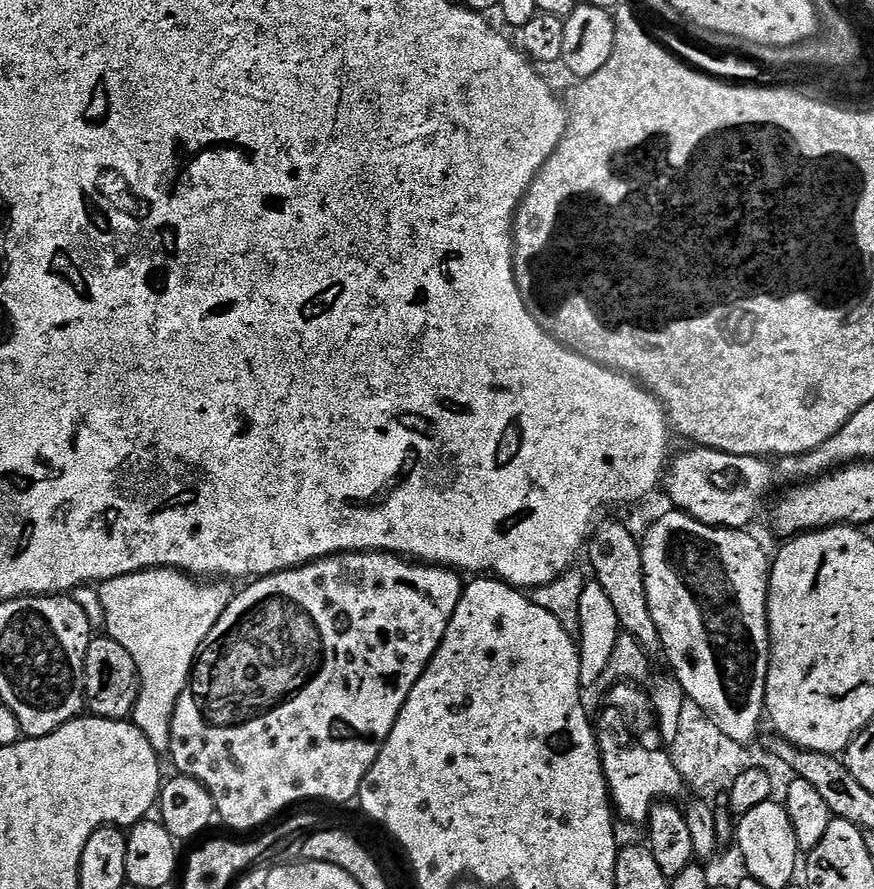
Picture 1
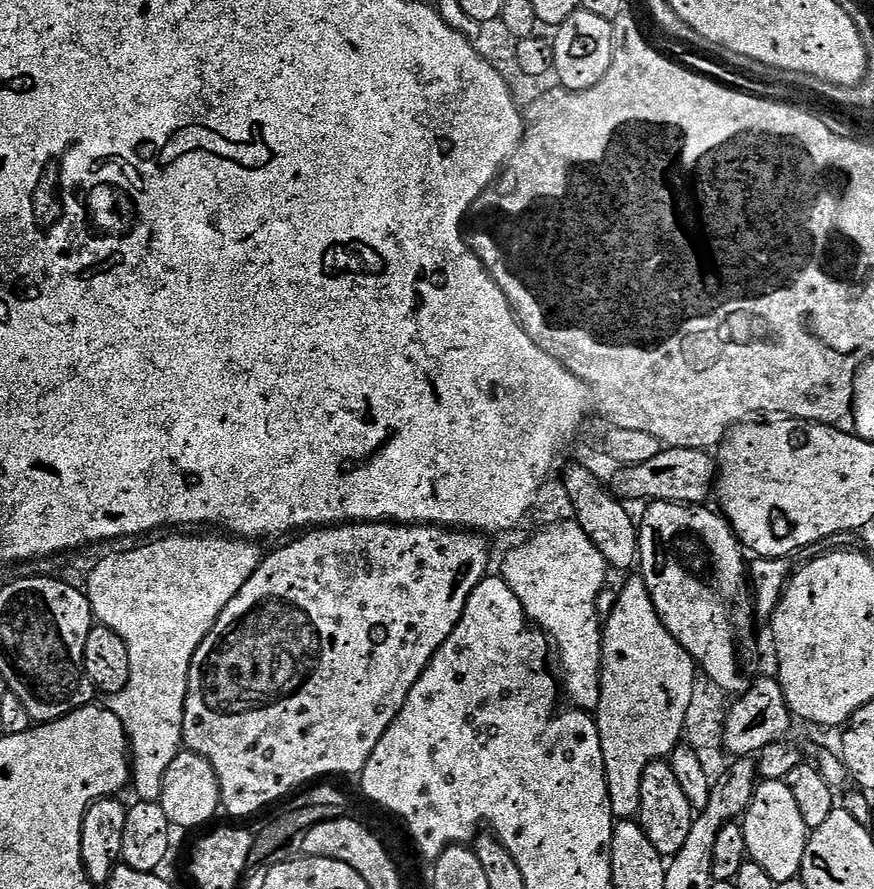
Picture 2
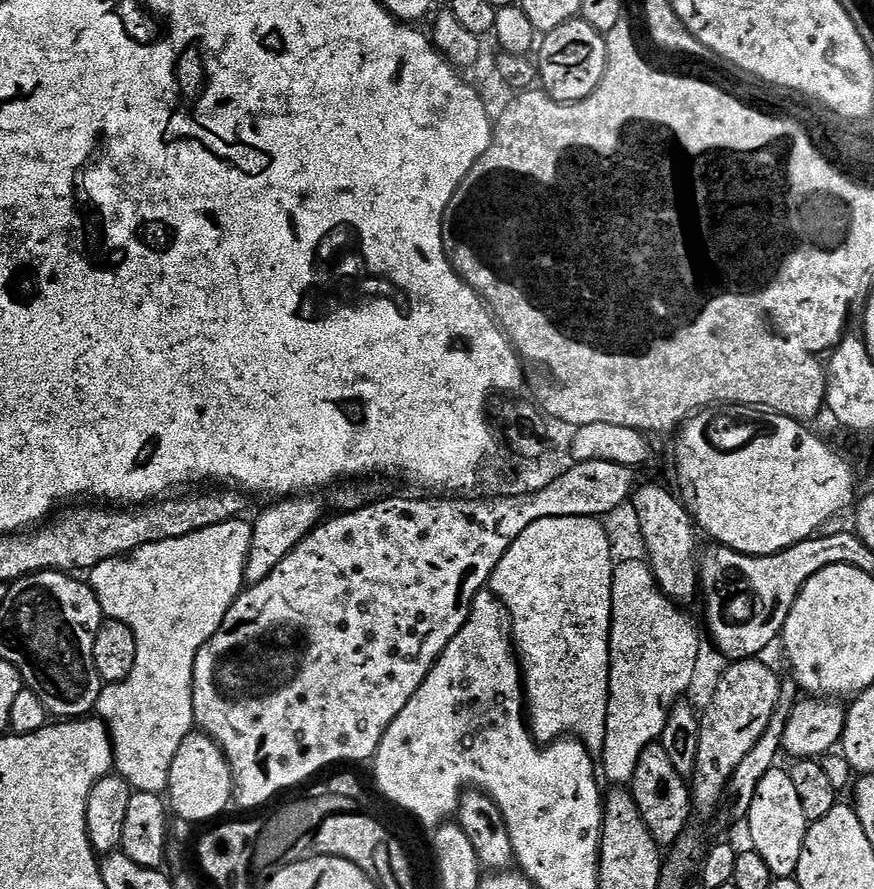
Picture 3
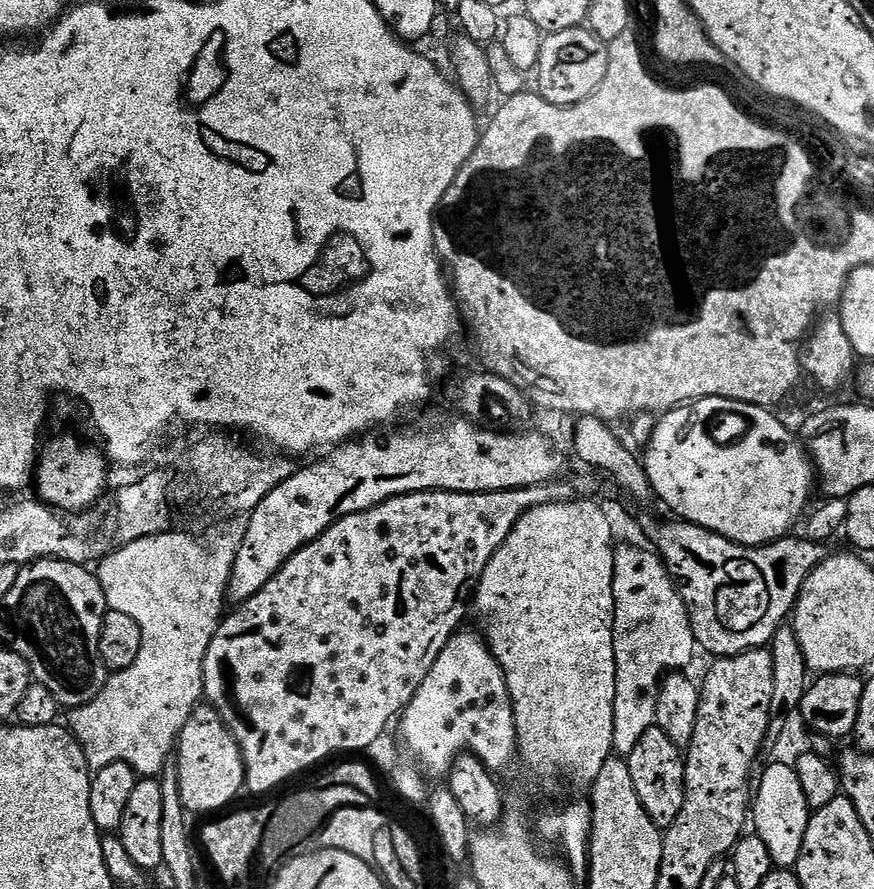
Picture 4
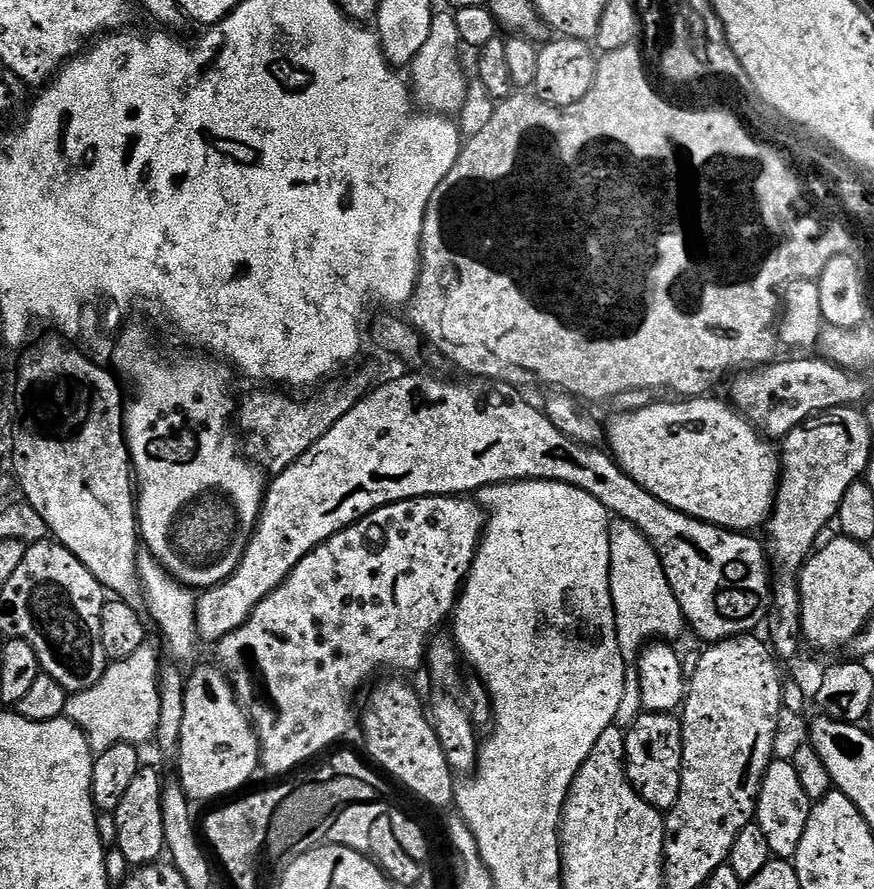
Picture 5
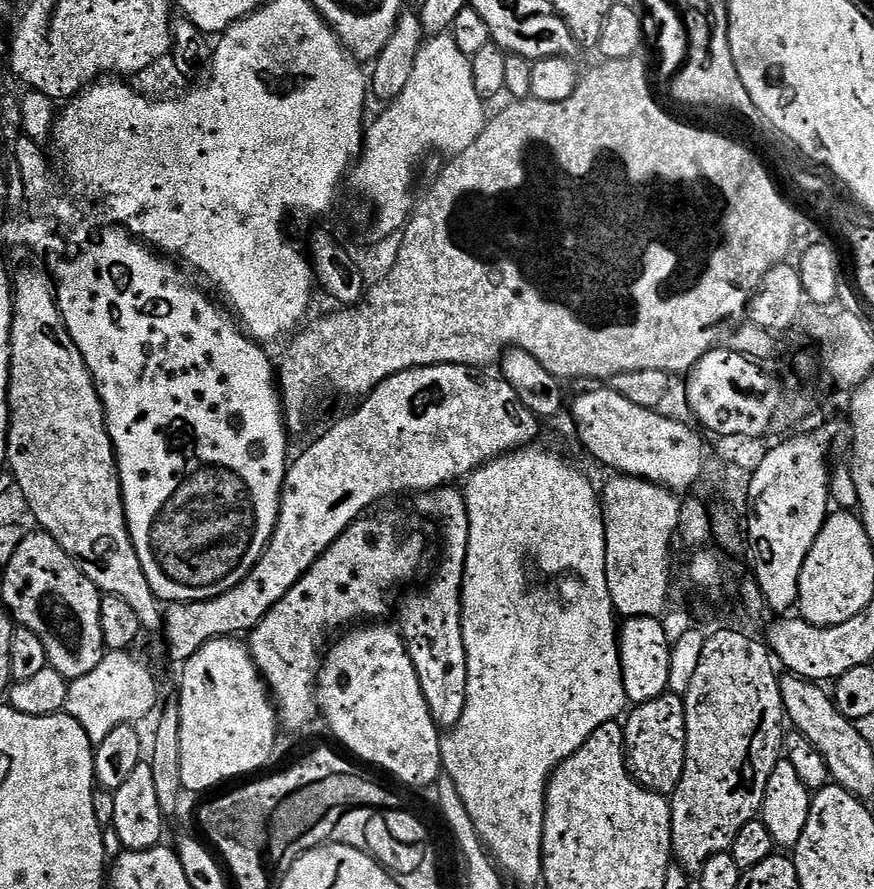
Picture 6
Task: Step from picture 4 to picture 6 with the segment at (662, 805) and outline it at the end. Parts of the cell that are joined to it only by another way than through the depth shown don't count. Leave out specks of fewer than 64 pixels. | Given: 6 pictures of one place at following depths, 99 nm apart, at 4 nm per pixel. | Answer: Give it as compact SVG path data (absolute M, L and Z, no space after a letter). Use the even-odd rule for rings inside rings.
M665 694L645 704L635 705L627 713L622 727L624 750L632 775L652 792L661 794L675 792L686 762L684 696Z

